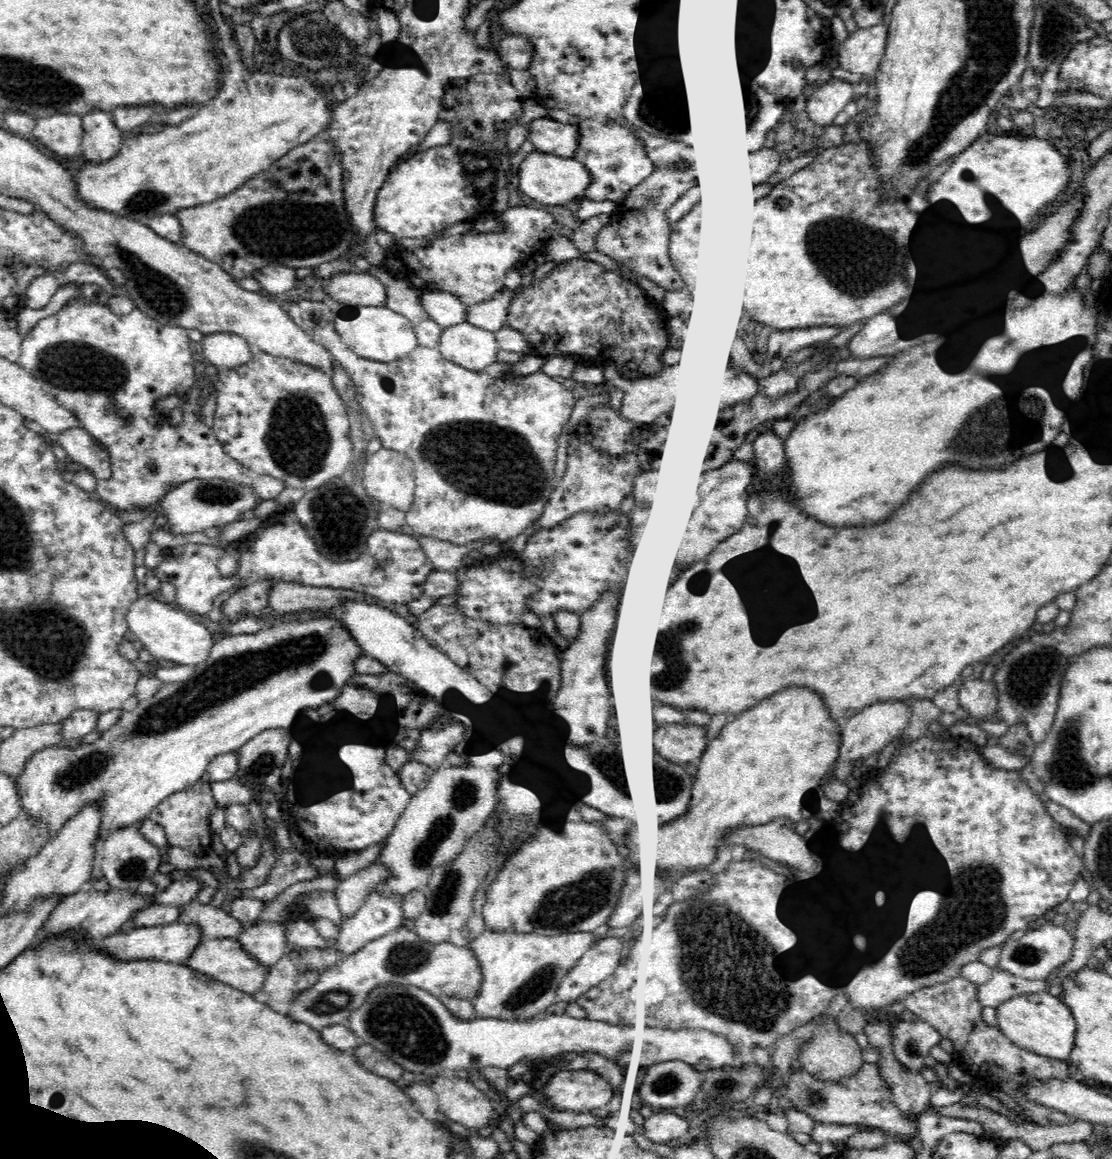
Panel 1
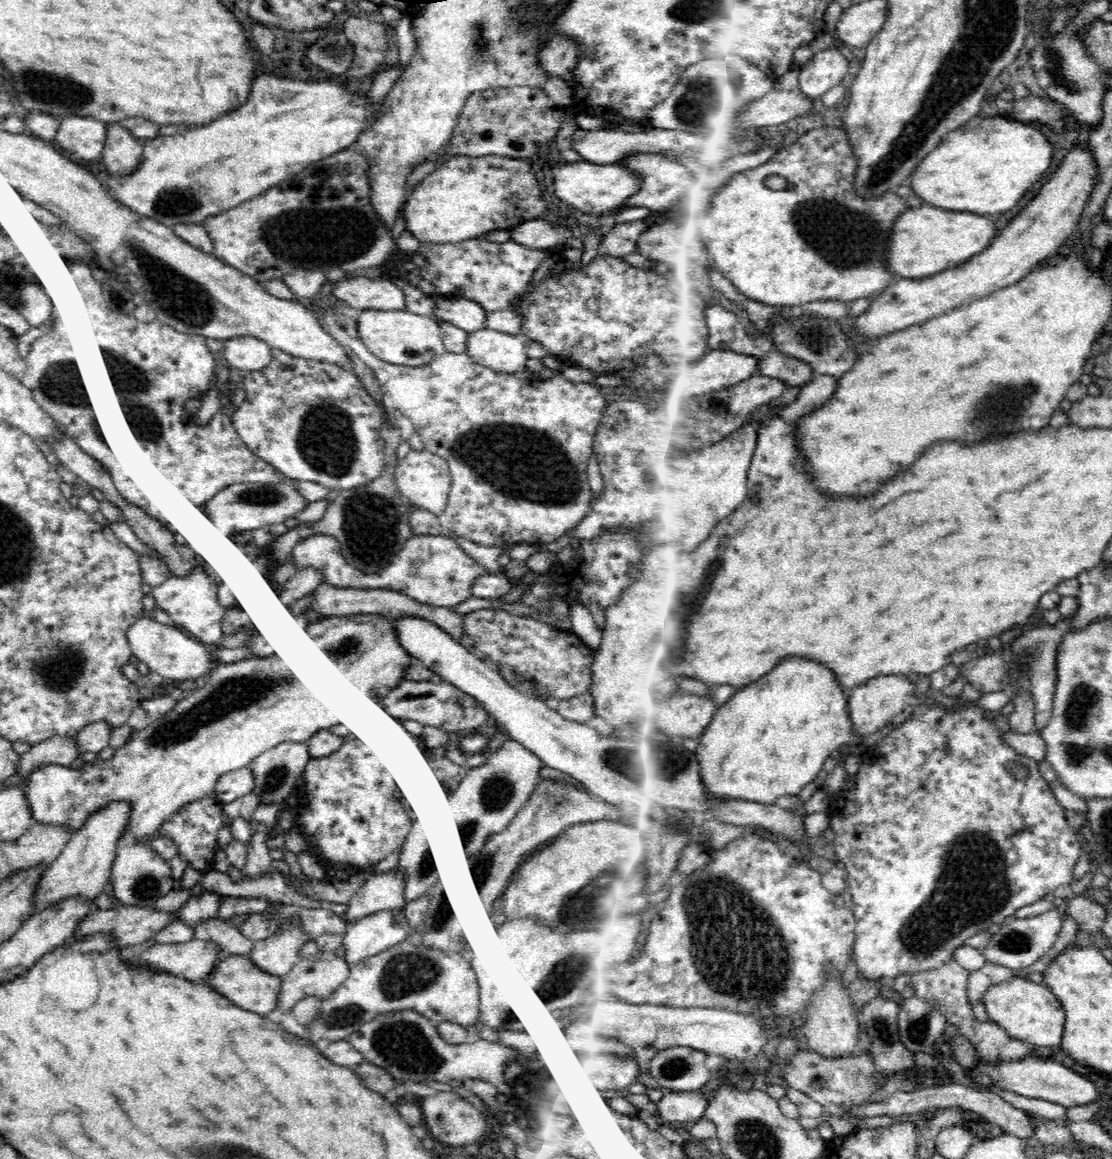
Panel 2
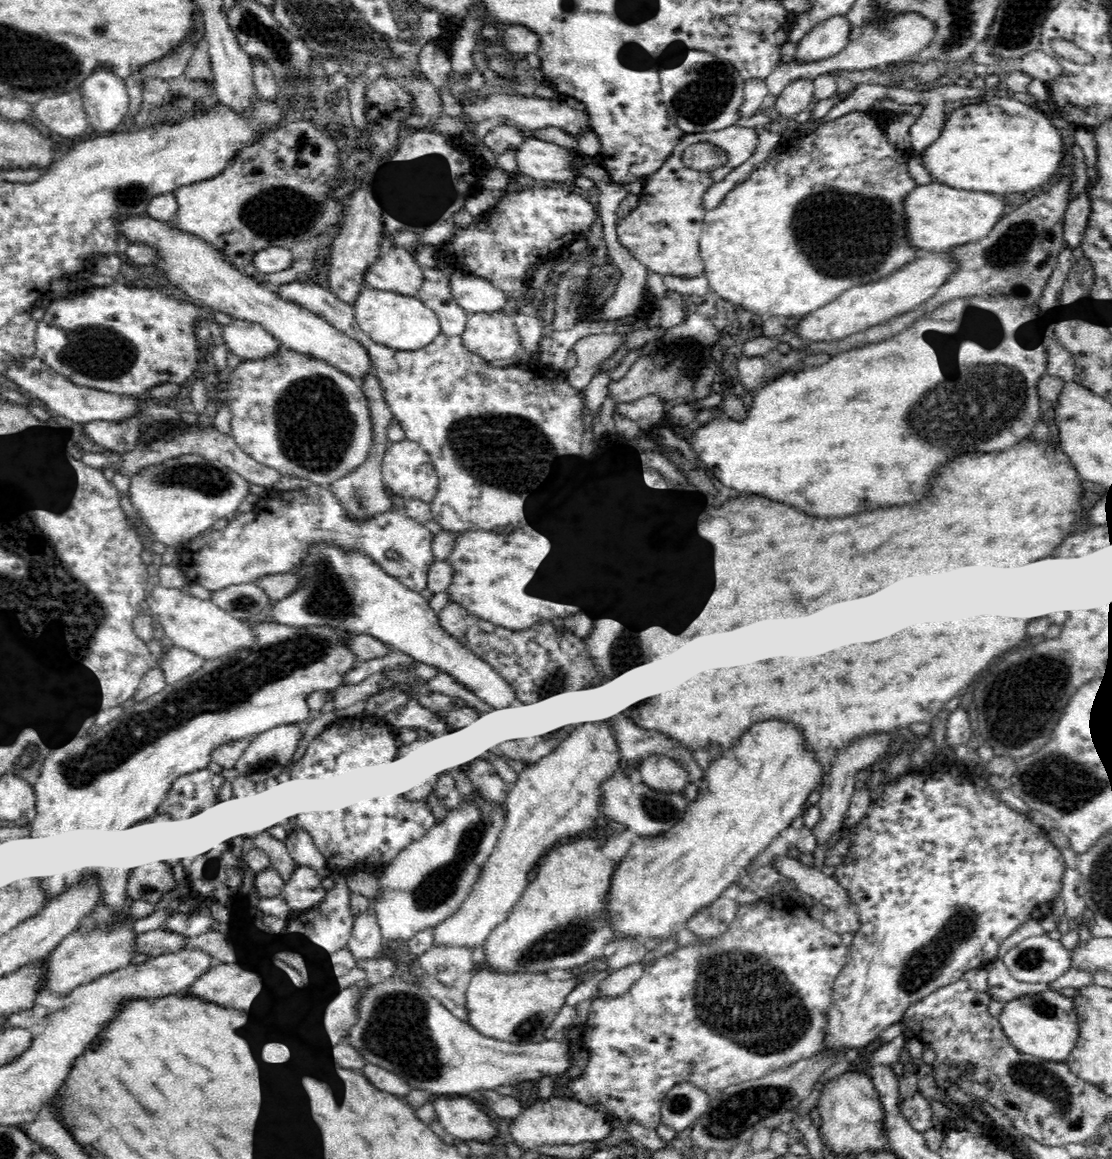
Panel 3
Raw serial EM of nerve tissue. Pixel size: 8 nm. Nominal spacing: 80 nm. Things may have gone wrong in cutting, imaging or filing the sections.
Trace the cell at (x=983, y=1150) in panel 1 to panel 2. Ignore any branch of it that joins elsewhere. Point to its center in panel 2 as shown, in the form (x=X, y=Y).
(x=952, y=1143)

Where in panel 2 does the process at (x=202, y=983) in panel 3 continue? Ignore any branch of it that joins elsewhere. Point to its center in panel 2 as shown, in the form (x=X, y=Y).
(x=239, y=980)

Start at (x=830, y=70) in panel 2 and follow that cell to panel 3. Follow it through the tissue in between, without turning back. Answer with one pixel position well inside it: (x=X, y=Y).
(x=797, y=98)

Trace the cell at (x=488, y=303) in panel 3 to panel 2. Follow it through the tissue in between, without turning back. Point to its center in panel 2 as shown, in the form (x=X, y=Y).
(x=465, y=314)

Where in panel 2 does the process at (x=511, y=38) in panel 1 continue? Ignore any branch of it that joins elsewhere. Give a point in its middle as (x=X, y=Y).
(x=558, y=58)

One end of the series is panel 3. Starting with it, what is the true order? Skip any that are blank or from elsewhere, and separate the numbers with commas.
3, 1, 2

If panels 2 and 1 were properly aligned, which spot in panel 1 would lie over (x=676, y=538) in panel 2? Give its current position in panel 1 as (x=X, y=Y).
(x=684, y=561)

